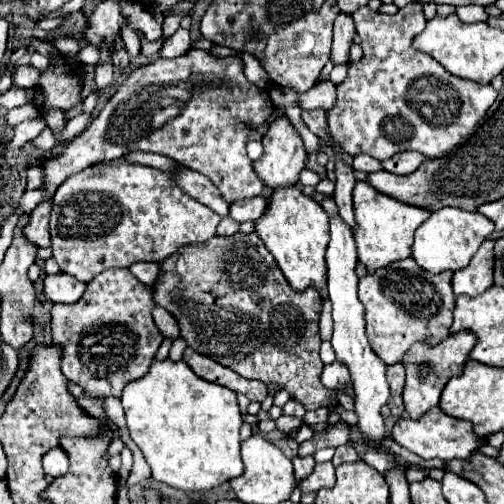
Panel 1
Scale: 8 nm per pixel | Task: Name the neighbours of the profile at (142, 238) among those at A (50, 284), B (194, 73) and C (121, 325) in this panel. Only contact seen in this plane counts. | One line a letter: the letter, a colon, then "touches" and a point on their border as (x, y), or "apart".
A: touches (73, 276)
B: touches (81, 171)
C: touches (104, 270)

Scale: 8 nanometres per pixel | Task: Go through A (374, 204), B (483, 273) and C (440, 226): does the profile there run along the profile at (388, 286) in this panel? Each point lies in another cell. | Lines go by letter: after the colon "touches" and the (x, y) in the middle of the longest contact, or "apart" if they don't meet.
A: touches (382, 266)
B: touches (451, 286)
C: touches (428, 270)

